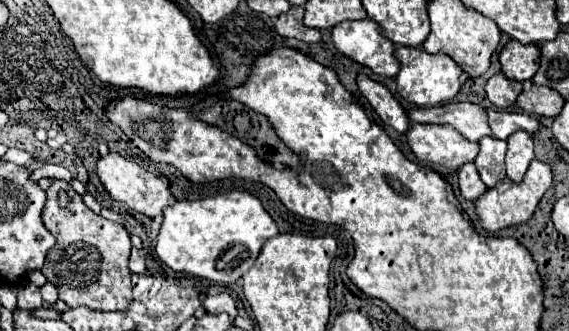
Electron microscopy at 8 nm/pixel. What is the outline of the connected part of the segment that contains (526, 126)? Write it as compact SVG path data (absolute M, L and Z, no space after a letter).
M487 108L487 118L489 118L489 126L495 138L507 140L513 132L517 130L525 130L529 134L533 134L537 130L537 118L533 118L531 114L525 112L505 112L505 110L495 110L495 108Z

